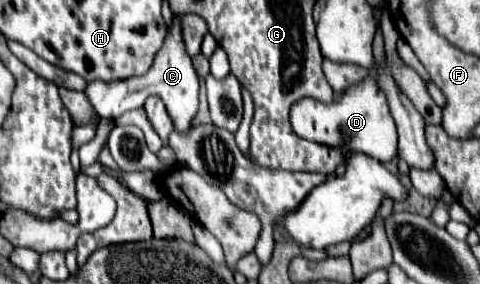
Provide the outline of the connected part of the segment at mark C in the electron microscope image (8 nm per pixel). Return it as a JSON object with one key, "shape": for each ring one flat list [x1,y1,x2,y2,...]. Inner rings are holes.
{"shape":[[173,16,173,26,167,30,167,38,159,54,155,56,155,62,151,70,145,76,135,76,121,82,89,82,85,88,85,96,89,98,89,104,93,106,93,112,99,118,119,118,127,110,141,108,147,96,157,96,163,100,169,118,173,118,173,130,179,134,187,134,191,130,193,118,199,110,199,78,193,70,193,64,189,56,185,54,185,46,181,42,181,28,179,28,179,16]]}

